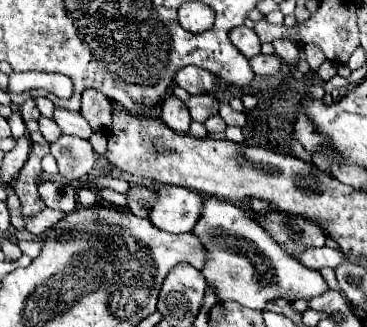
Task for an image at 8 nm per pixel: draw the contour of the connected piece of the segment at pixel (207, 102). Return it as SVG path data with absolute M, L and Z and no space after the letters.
M173 86L173 94L187 104L191 112L191 120L195 122L205 122L209 116L215 116L219 112L219 102L211 94L201 94L201 96L191 96L181 88Z

